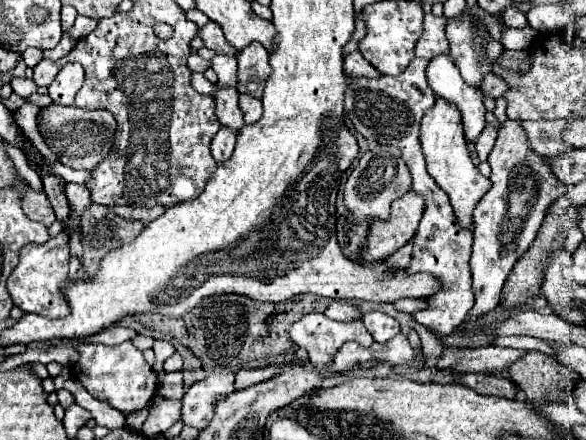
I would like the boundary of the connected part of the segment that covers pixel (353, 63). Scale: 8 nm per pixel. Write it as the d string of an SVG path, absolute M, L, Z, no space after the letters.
M354 51L354 53L350 53L348 57L344 57L344 73L348 75L348 77L368 77L368 79L378 79L380 77L380 73L358 53L358 51Z

